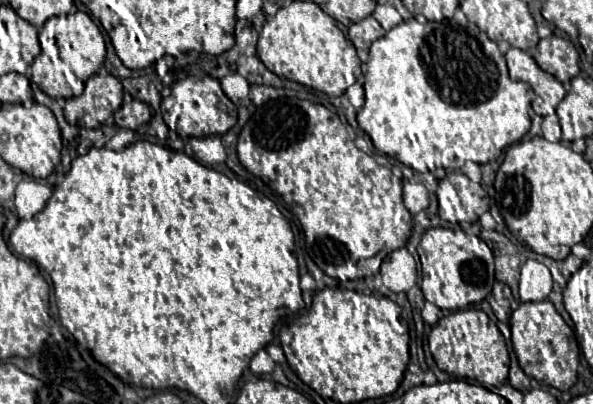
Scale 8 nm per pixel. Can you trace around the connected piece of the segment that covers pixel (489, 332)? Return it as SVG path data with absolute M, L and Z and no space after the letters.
M468 308L468 310L452 312L440 318L440 322L432 326L428 342L438 368L444 372L448 370L448 374L452 376L476 382L484 388L500 386L508 378L510 354L508 354L504 336L498 330L498 326L482 310Z

